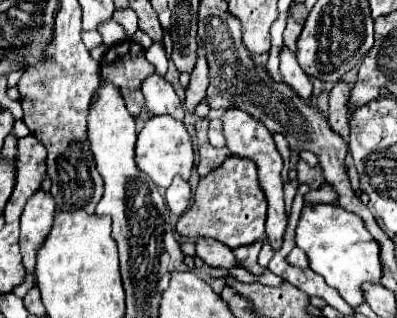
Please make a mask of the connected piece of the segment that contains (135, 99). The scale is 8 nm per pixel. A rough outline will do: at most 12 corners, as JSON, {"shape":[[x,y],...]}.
{"shape":[[132,40],[110,48],[102,82],[120,86],[132,116],[154,66]]}

